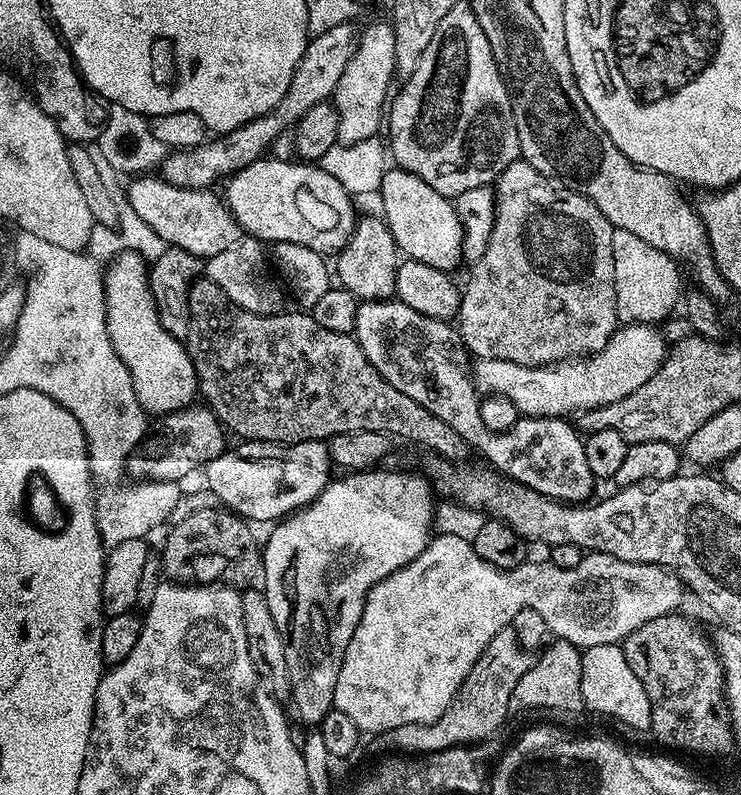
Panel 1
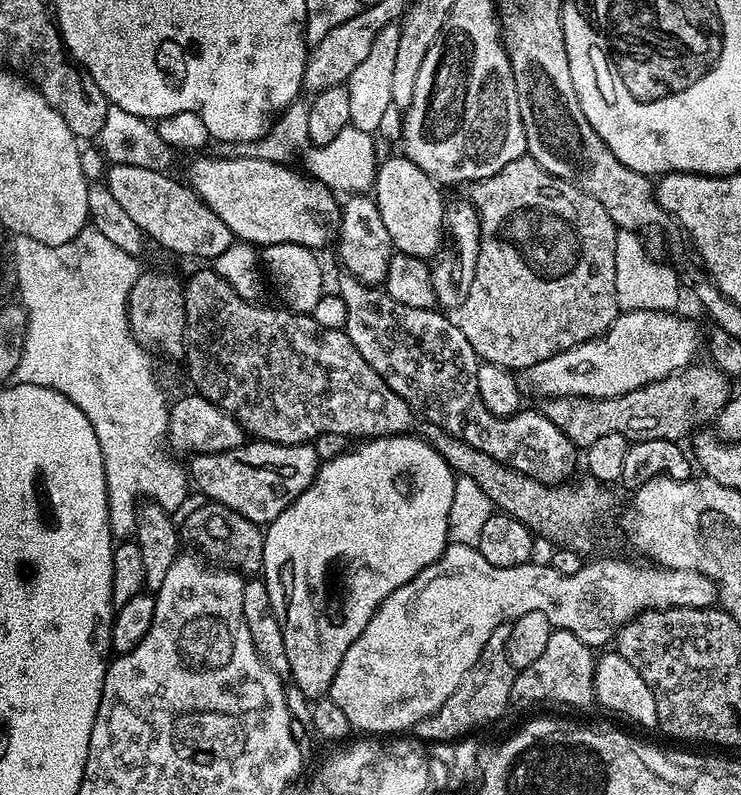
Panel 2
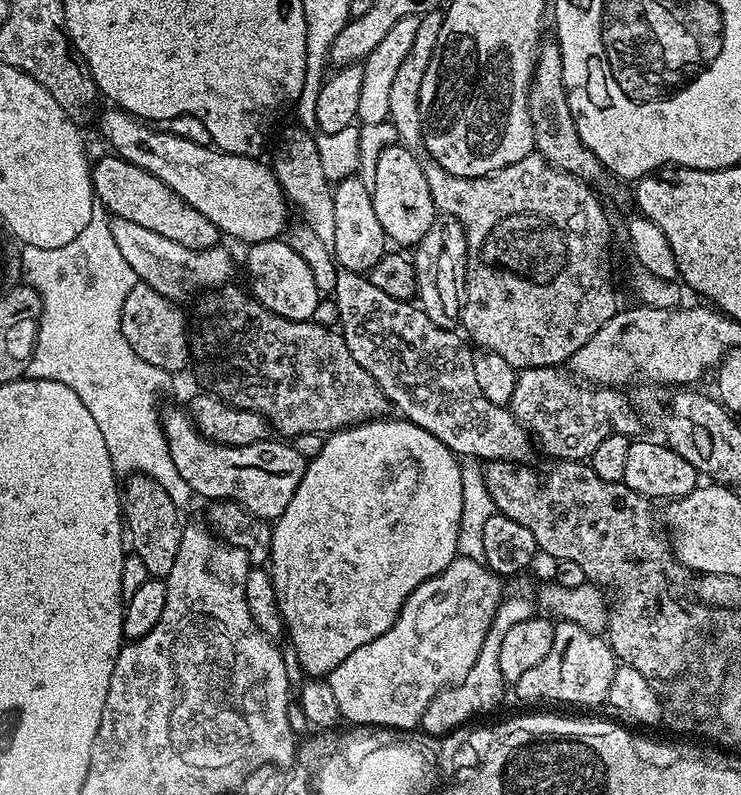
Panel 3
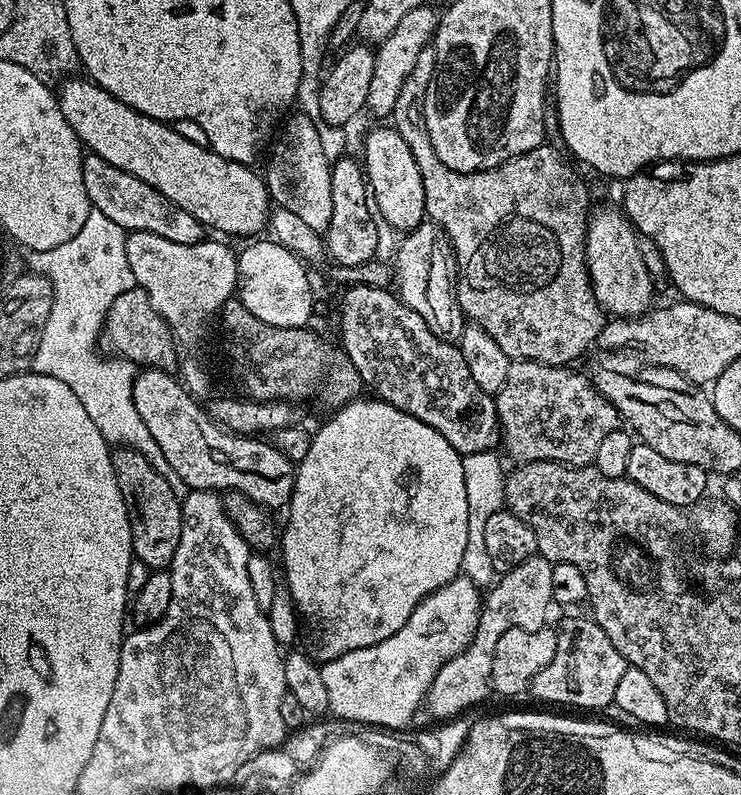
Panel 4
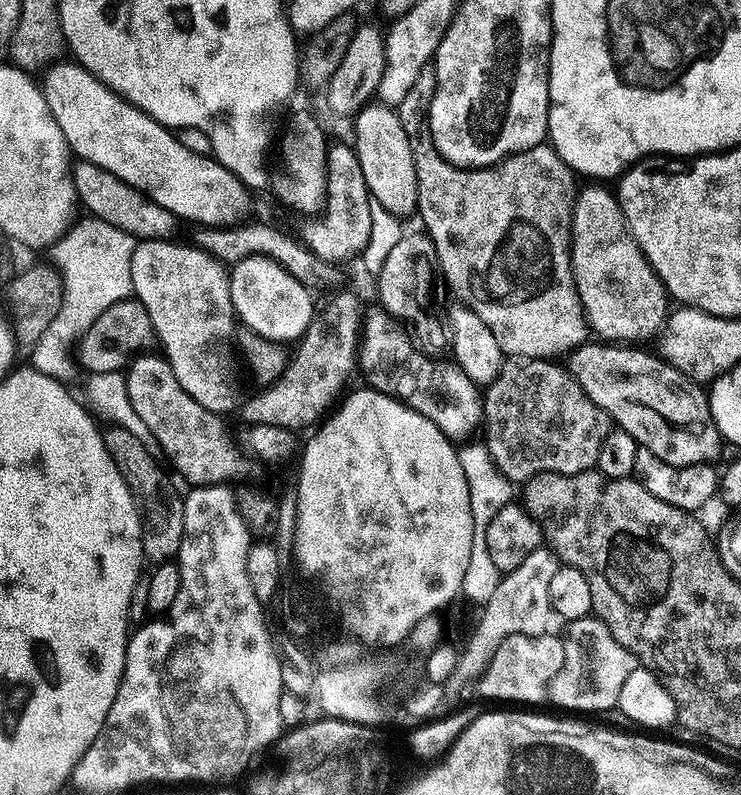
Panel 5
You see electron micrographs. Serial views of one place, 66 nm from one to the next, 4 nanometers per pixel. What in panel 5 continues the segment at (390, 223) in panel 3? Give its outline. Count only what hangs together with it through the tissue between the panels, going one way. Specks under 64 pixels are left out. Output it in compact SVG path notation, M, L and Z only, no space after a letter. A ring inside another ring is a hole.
M379 102L369 103L354 117L356 157L366 178L369 197L377 199L390 214L406 218L417 211L418 182L414 174L414 154L410 154L410 138L402 130L399 115L391 107Z

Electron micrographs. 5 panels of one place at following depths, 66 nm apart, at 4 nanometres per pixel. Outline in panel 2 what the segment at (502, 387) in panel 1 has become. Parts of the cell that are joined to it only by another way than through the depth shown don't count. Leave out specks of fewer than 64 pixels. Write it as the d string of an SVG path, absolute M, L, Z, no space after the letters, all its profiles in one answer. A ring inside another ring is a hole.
M634 310L633 312L621 311L620 315L616 317L616 320L611 326L609 326L607 332L603 332L602 335L596 337L594 340L587 340L581 344L576 344L570 350L562 350L558 354L554 354L550 358L546 358L542 362L538 362L534 366L523 369L522 380L523 383L533 388L534 391L540 395L540 398L551 398L554 396L585 396L591 400L609 400L615 396L621 396L622 394L630 394L634 390L644 388L648 384L653 384L659 380L665 380L667 376L674 376L677 372L688 367L689 364L693 363L697 359L696 351L701 351L702 348L702 332L700 336L700 328L692 320L687 320L686 317L676 317L675 311L671 312L659 312L658 310Z

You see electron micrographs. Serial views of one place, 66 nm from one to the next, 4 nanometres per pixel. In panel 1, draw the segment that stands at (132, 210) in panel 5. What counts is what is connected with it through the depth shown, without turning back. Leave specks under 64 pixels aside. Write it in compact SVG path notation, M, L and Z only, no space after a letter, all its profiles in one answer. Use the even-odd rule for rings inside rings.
M140 174L128 188L126 199L142 221L168 246L207 258L230 250L242 238L242 229L227 203L215 191L203 188L179 188L167 184L159 175Z

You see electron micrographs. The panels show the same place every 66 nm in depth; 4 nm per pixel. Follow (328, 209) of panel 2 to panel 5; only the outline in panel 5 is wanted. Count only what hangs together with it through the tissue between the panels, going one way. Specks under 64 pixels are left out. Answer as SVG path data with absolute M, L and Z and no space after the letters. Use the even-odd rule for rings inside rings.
M57 62L47 69L43 73L44 80L42 79L42 91L44 97L46 98L46 106L50 106L50 114L54 114L54 122L58 122L58 126L62 126L62 134L66 138L68 147L73 155L73 157L79 158L81 160L89 160L94 162L96 166L102 166L102 170L106 170L110 174L114 174L122 182L126 182L130 186L134 186L142 193L145 193L148 199L158 202L160 206L166 210L170 210L176 215L181 221L193 220L196 226L207 226L209 228L223 228L225 226L235 226L245 219L244 216L248 212L248 207L251 206L252 200L248 195L250 195L250 189L241 182L239 178L235 176L226 166L222 166L218 161L212 156L203 156L202 154L196 154L194 150L188 150L186 146L182 146L179 135L175 131L169 130L164 127L164 125L159 124L154 118L150 118L144 112L136 108L128 100L123 100L119 94L112 91L106 85L97 78L94 74L90 74L84 68L80 67L79 64L75 62L69 62L69 64L64 64L65 62Z

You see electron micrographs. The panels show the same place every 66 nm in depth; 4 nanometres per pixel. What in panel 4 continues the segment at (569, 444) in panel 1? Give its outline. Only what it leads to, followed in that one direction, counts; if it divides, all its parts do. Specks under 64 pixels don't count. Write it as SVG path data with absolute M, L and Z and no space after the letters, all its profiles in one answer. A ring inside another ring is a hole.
M361 282L349 285L343 292L340 312L342 347L350 362L354 362L361 381L367 387L369 384L376 391L373 393L387 404L426 422L426 426L434 426L434 430L438 430L438 434L442 434L442 438L461 454L495 449L501 439L495 399L470 378L470 366L459 347L437 336L423 316L403 303L391 289Z

